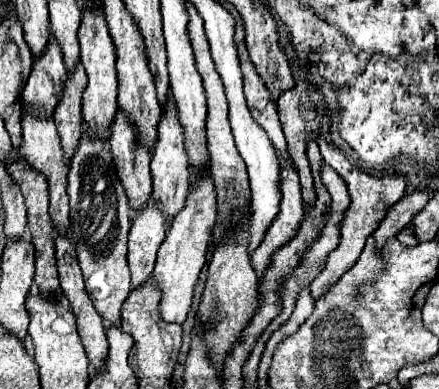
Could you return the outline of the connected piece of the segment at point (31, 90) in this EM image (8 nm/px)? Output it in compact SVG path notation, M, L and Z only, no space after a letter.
M52 40L42 58L34 60L22 98L26 104L30 104L30 108L46 108L46 112L52 116L54 104L58 104L58 96L62 94L62 76L66 76L62 52L56 40Z

